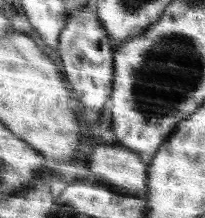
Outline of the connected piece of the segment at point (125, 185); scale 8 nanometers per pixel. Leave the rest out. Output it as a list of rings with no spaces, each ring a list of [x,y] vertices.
[[[97,145],[84,160],[94,180],[122,193],[145,196],[149,159],[130,148]]]

